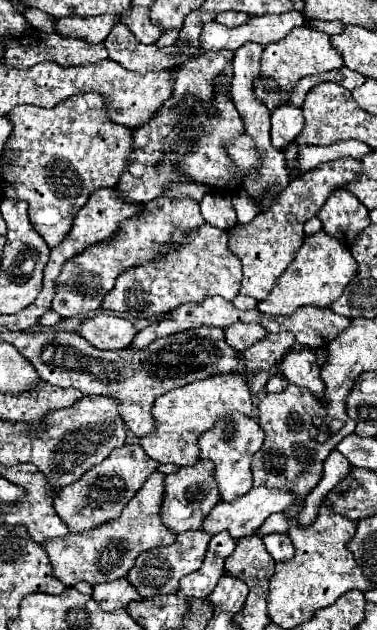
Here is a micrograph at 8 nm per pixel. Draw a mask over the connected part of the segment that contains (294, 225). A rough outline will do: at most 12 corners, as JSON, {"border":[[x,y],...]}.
{"border":[[337,158],[295,178],[231,228],[241,294],[267,298],[331,192],[361,176]]}

